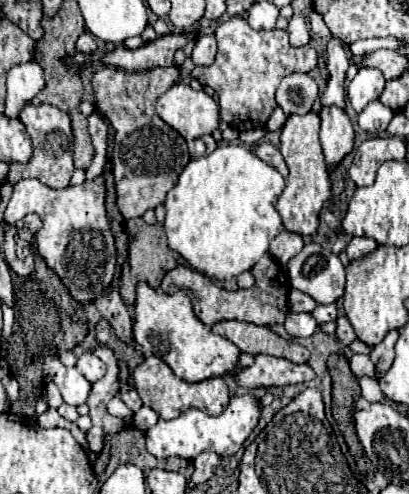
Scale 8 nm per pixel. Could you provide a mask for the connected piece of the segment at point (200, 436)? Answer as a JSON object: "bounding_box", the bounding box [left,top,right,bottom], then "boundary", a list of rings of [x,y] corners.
{"bounding_box":[145,394,261,460],"boundary":[[[255,394],[231,396],[229,406],[219,416],[211,416],[211,414],[203,412],[203,410],[189,408],[187,412],[183,412],[181,416],[177,416],[173,420],[159,418],[159,422],[145,432],[147,450],[155,458],[177,456],[177,458],[193,460],[203,450],[213,450],[219,456],[233,456],[245,444],[245,440],[249,438],[249,434],[257,426],[259,416],[261,416],[261,402],[259,402],[259,398]]]}

